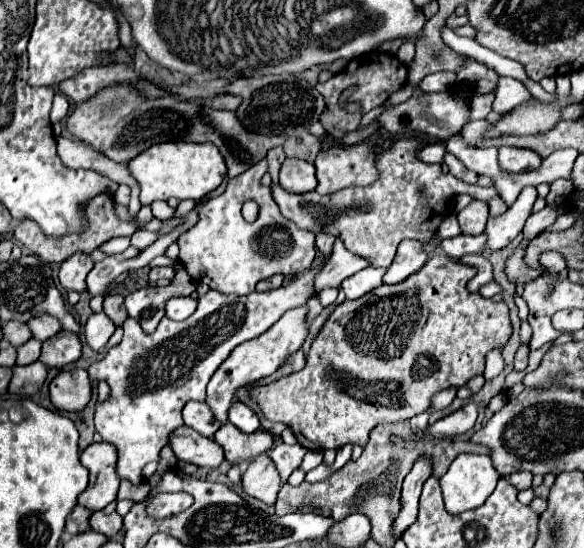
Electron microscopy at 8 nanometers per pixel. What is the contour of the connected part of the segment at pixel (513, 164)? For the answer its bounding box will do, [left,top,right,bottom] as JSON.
[498,147,542,173]

